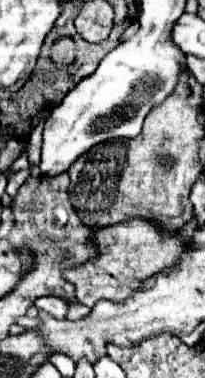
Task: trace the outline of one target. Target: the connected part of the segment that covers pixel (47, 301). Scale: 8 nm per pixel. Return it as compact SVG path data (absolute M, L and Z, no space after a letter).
M41 296L37 302L35 302L35 306L39 308L39 310L45 310L45 312L49 312L49 314L53 314L55 318L67 318L67 310L69 310L69 304L65 302L65 300L59 300L57 296Z

